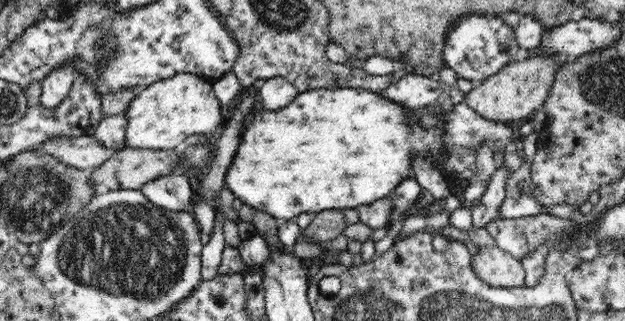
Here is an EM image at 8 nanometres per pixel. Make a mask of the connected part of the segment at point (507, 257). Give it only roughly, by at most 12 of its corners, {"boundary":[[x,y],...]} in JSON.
{"boundary":[[478,246],[471,268],[482,282],[526,285],[521,260],[498,246]]}

